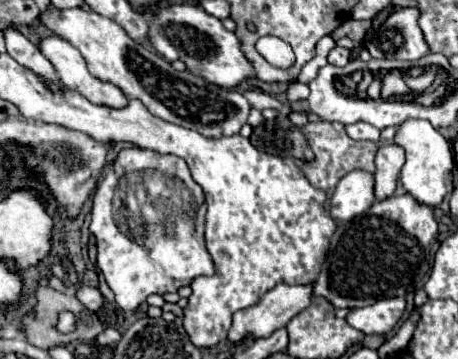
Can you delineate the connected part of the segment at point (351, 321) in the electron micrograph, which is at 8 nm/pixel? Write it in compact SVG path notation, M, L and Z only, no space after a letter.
M387 298L375 302L373 306L351 310L345 320L349 326L361 330L363 334L389 334L401 320L405 310L403 298Z

